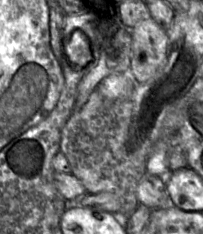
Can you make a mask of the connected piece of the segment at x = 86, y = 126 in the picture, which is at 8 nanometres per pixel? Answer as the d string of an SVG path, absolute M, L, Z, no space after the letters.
M97 88L92 91L87 102L78 110L71 113L61 131L59 152L62 152L69 161L71 174L81 181L86 194L108 192L116 195L121 202L121 209L117 214L121 218L130 216L139 206L137 186L146 173L146 160L138 160L127 151L130 127L133 120L134 105L130 103L130 96L121 99L108 99Z

